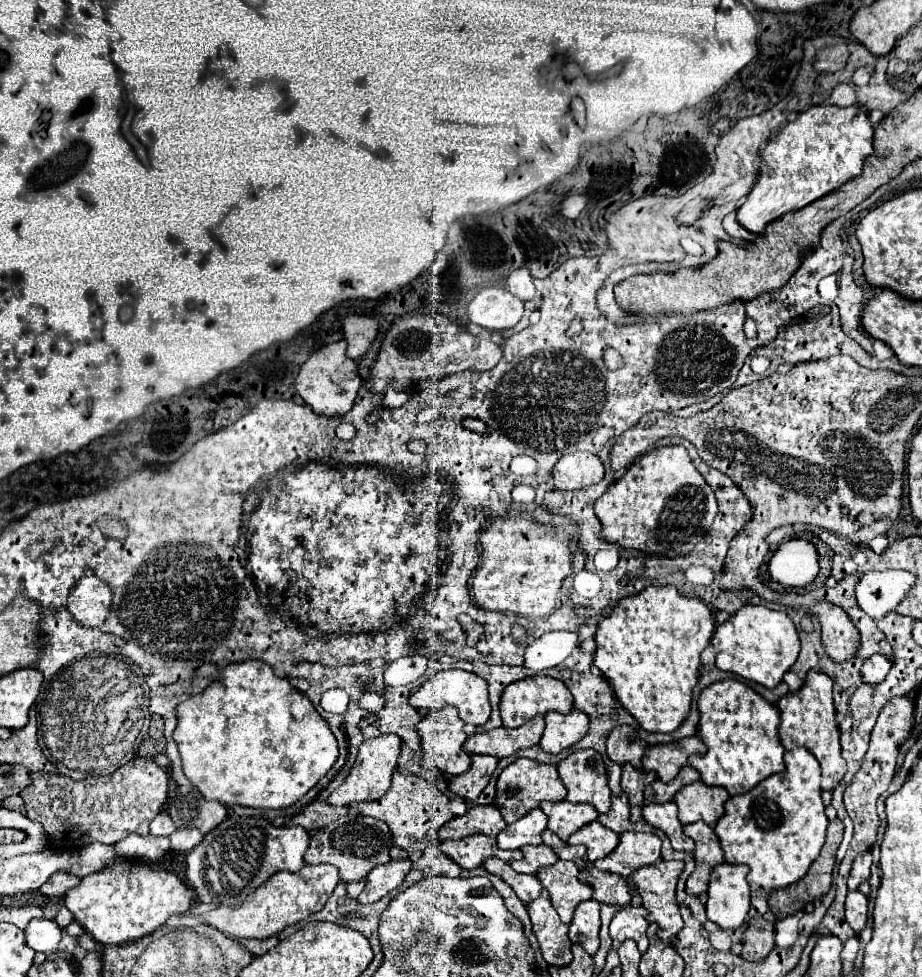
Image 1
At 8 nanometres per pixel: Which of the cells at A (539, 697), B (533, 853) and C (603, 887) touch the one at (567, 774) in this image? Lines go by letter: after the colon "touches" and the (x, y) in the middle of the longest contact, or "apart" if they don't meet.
A: apart
B: apart
C: apart

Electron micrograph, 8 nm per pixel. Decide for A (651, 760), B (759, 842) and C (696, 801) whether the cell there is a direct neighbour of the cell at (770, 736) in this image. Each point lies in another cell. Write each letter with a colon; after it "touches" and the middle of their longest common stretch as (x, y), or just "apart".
A: touches (699, 753)
B: touches (765, 778)
C: touches (716, 785)

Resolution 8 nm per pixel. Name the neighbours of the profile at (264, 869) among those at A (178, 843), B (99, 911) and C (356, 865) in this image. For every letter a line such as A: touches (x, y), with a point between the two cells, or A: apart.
A: touches (195, 845)
B: touches (191, 888)
C: touches (307, 848)

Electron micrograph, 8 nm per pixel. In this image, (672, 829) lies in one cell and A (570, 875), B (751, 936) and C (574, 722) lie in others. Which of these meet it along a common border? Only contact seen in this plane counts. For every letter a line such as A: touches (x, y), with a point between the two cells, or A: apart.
A: apart
B: apart
C: apart

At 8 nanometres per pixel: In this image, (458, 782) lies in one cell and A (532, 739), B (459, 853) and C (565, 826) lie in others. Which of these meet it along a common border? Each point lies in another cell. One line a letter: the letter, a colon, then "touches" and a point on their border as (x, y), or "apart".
A: touches (486, 754)
B: apart
C: apart

